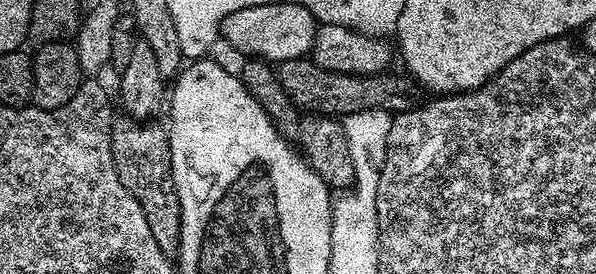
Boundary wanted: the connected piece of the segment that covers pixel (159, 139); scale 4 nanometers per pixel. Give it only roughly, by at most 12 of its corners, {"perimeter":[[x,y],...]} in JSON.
{"perimeter":[[131,116],[111,124],[113,164],[157,248],[179,248],[171,139]]}

